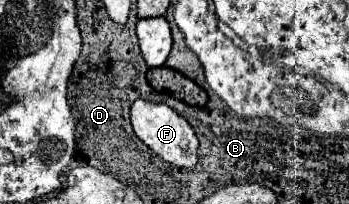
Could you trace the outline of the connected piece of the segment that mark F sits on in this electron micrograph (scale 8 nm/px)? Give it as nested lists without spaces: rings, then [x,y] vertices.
[[[136,100],[130,108],[130,122],[136,136],[164,162],[192,170],[198,164],[198,140],[192,126],[166,104]]]

